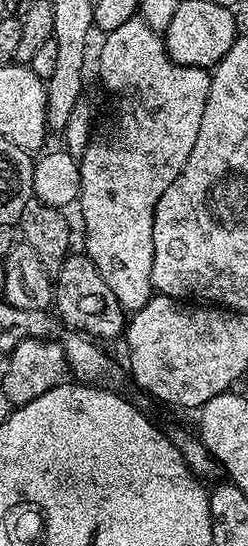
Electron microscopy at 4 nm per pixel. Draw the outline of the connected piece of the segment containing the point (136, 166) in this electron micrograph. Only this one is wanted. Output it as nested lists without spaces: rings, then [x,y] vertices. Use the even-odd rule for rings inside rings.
[[[133,17],[125,20],[121,28],[113,28],[106,31],[103,43],[99,46],[99,78],[103,81],[103,86],[115,97],[115,106],[120,110],[119,114],[119,134],[112,136],[108,142],[98,142],[92,140],[88,142],[82,158],[78,159],[80,168],[80,192],[77,199],[77,209],[83,213],[83,234],[87,237],[87,247],[85,253],[93,260],[95,271],[113,288],[113,296],[123,306],[124,311],[134,312],[140,310],[143,305],[153,297],[153,287],[151,285],[151,273],[153,272],[153,220],[155,219],[155,209],[165,196],[165,188],[181,176],[181,168],[185,168],[185,160],[189,160],[189,152],[193,152],[193,143],[197,140],[197,131],[201,128],[201,115],[205,112],[205,100],[209,100],[209,84],[211,83],[210,73],[201,66],[179,66],[167,54],[167,46],[163,43],[163,34],[160,31],[149,28],[149,24],[141,17]]]

